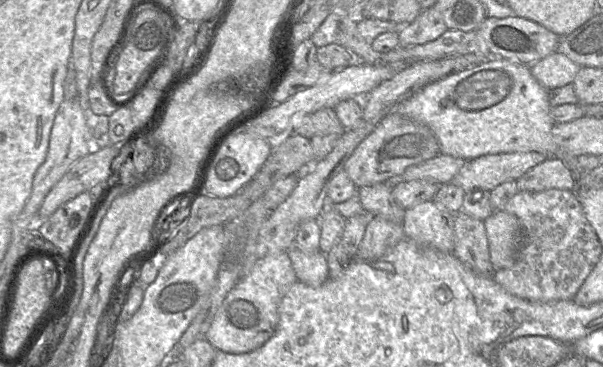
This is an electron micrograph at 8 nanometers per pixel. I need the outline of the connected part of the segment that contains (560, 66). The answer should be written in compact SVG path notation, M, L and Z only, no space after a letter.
M558 51L530 65L533 77L547 90L571 84L580 68Z

